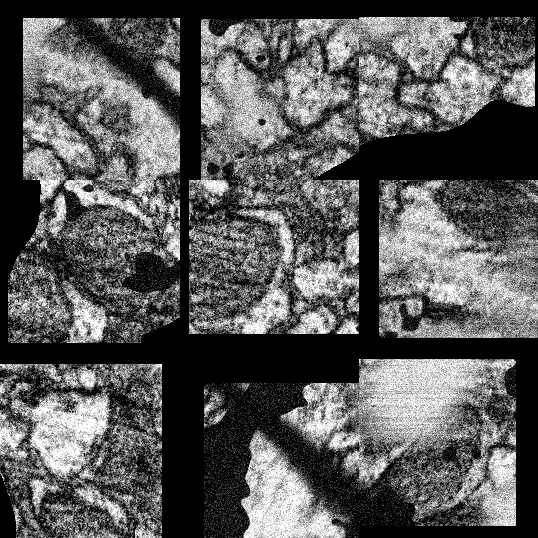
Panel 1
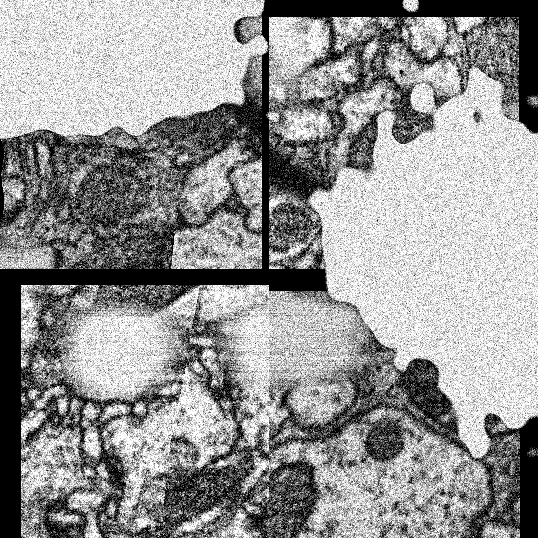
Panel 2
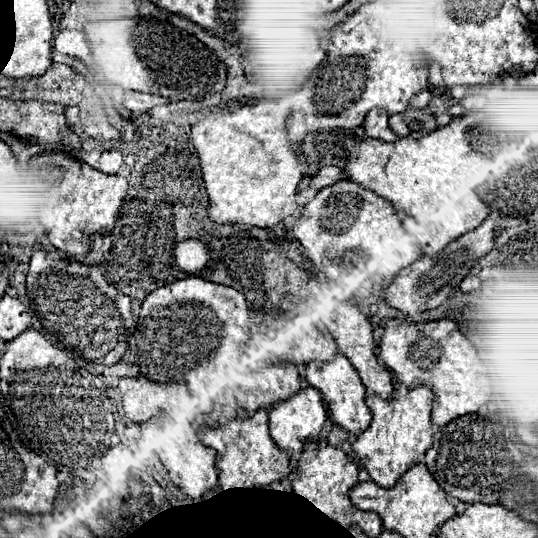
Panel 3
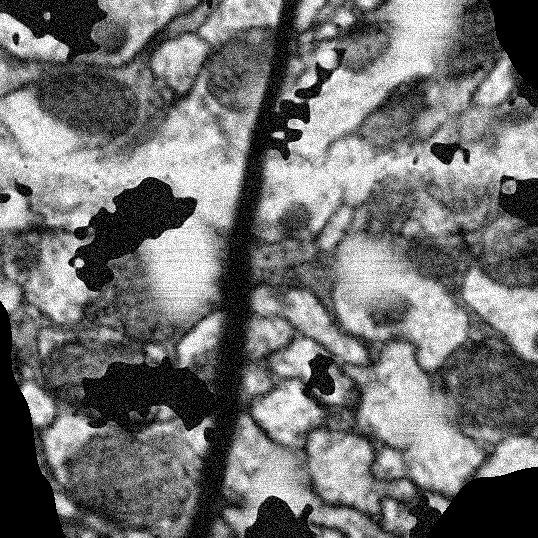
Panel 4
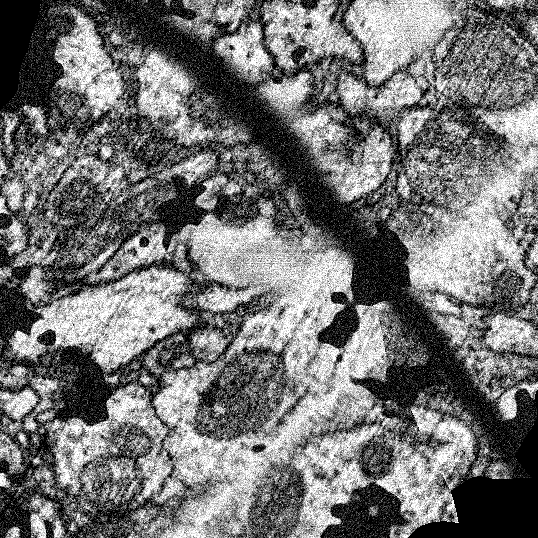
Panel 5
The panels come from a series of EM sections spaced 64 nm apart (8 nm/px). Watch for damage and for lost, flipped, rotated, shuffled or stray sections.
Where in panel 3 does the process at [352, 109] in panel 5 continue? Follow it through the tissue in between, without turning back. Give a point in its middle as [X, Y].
[142, 397]

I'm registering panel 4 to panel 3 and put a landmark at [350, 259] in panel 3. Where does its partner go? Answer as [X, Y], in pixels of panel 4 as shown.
[287, 222]

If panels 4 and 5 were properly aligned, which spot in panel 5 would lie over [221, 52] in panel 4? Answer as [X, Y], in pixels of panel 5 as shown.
[258, 417]

